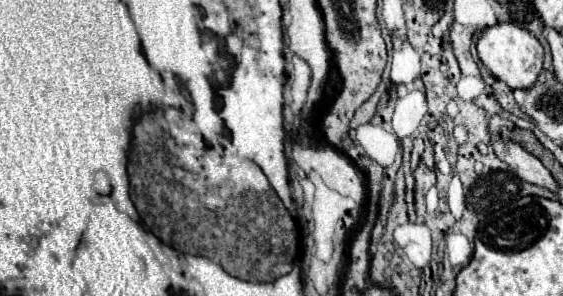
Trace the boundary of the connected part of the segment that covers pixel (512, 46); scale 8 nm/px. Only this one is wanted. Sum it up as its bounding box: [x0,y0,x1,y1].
[477,24,543,90]

